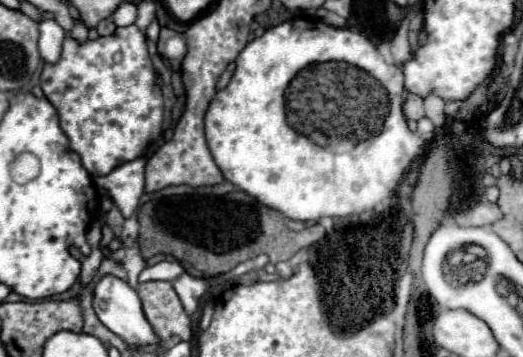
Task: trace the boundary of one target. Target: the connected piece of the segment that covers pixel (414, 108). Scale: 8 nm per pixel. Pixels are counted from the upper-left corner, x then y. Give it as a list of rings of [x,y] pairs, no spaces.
[[[408,95],[408,99],[404,101],[404,117],[406,117],[406,119],[414,119],[414,121],[418,121],[420,117],[424,117],[422,97],[418,97],[418,95]]]

